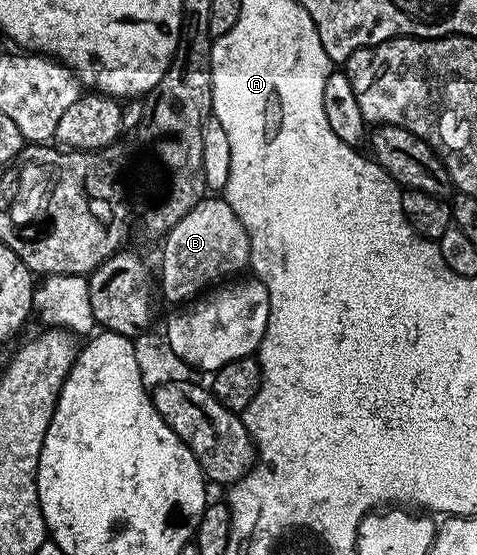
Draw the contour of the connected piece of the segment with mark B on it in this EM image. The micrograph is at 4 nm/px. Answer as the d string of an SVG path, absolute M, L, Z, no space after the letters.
M217 195L202 197L199 203L191 207L191 211L187 211L187 215L183 215L183 219L179 219L179 223L175 223L175 227L164 234L163 241L159 293L169 301L188 302L204 294L214 283L232 278L229 277L232 273L249 265L247 231L235 211L231 211L228 203Z

